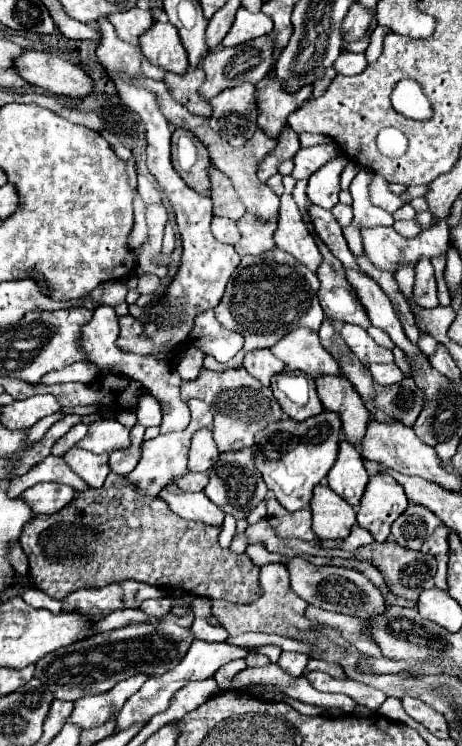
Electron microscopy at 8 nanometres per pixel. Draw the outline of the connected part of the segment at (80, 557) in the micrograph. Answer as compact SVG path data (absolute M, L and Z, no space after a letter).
M110 474L102 488L88 488L84 492L76 492L74 494L74 502L70 502L70 506L64 506L60 512L50 514L50 516L36 516L34 522L30 522L30 526L26 526L26 530L22 530L20 544L22 544L22 548L24 548L24 552L26 552L28 560L30 560L30 576L32 576L30 580L32 580L32 584L38 590L46 592L48 596L52 596L56 600L64 600L70 592L80 590L80 588L102 588L102 586L108 586L108 584L114 584L114 582L122 582L122 580L138 580L138 582L146 582L146 584L152 584L152 586L160 586L162 590L182 588L188 594L204 596L204 598L210 598L210 600L228 600L232 604L250 604L250 602L254 602L256 598L262 596L262 588L260 588L260 582L258 582L258 566L248 558L248 554L232 554L230 550L224 550L218 544L220 530L222 530L222 526L188 522L188 520L176 516L164 500L152 498L152 496L138 496L136 488L130 486L130 482L124 476Z

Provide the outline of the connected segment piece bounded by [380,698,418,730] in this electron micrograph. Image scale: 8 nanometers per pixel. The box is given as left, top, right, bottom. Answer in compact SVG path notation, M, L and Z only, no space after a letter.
M388 698L388 700L382 704L380 714L382 714L382 716L386 716L386 718L390 718L390 720L394 720L394 722L404 722L406 726L410 726L410 728L414 728L414 730L418 728L418 722L416 722L416 720L412 720L412 718L404 712L402 702L400 702L400 700L396 700L396 698Z

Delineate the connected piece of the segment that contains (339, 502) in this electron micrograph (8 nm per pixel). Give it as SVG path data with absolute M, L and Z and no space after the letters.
M318 484L314 488L310 508L314 514L312 530L320 540L342 540L356 524L354 508L350 508L348 502L338 498L326 484Z

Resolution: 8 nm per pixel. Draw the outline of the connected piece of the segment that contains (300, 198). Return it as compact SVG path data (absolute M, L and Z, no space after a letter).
M296 182L294 186L294 200L296 204L300 206L300 210L304 212L304 222L310 224L310 218L308 218L308 210L306 210L306 204L308 204L308 196L306 196L306 182Z

